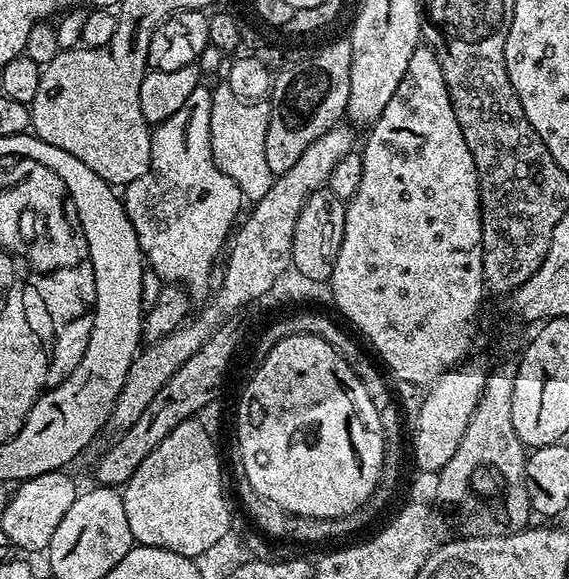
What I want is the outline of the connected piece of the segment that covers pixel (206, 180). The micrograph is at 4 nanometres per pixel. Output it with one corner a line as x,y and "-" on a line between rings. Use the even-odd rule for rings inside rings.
198,86
187,98
187,102
183,102
183,106
179,106
179,110
175,110
175,114
171,114
171,118
167,118
162,124
156,125
152,129
151,135
153,141
151,142
151,162
147,174
143,174
135,182
131,182
123,192
123,203
125,205
125,213
131,222
131,226
137,235
137,241
141,247
141,255
153,267
153,272
157,276
162,276
165,282
173,286
180,286
182,289
190,290
189,288
201,288
209,280
209,271
213,268
213,259
222,252
226,247
227,241
230,239
231,233
235,228
235,221
238,219
237,211
241,208
243,203
243,195
231,178
224,176
216,165
213,164
212,143
209,141
209,126
211,124
211,106
212,106
212,91
205,86

